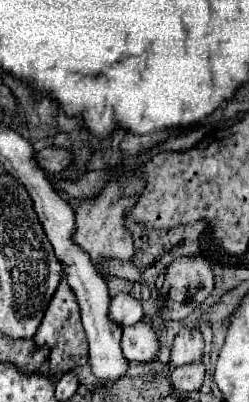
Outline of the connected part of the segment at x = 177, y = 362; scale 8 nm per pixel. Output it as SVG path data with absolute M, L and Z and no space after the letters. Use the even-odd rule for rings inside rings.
M182 328L172 346L172 366L182 366L194 360L200 360L204 354L204 340L198 328Z

